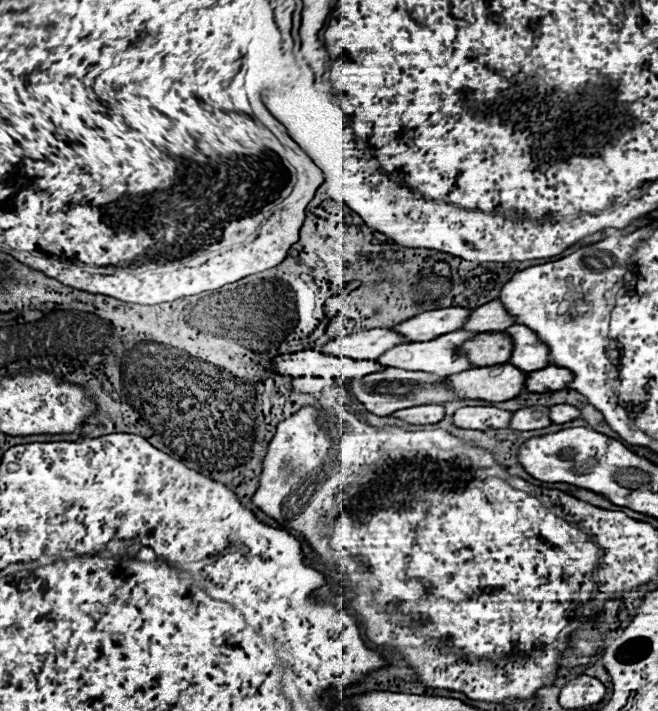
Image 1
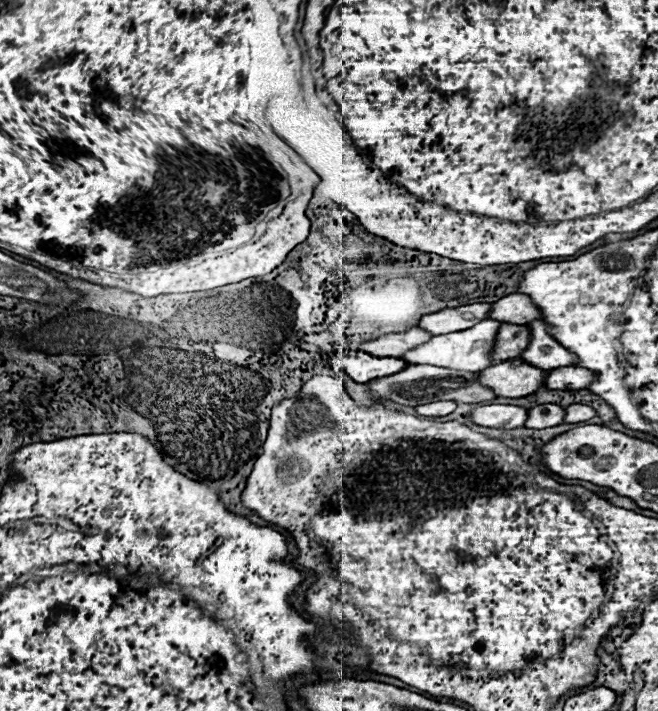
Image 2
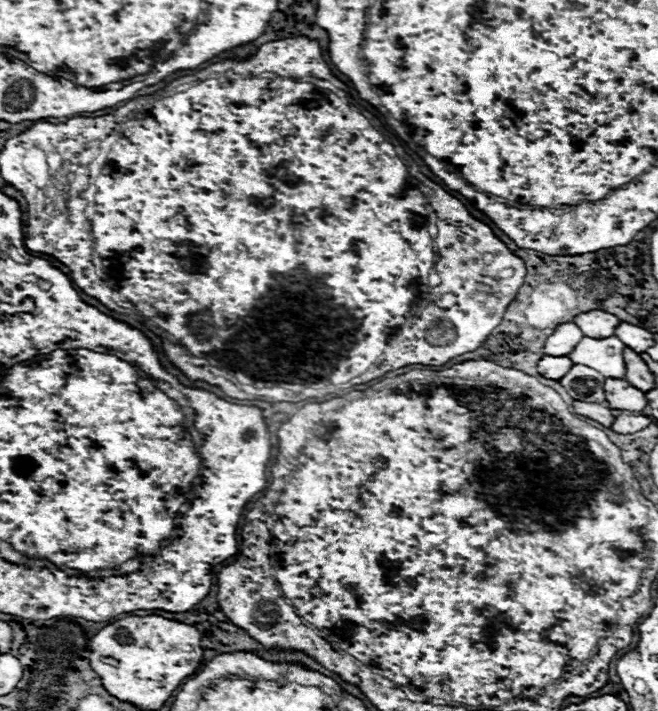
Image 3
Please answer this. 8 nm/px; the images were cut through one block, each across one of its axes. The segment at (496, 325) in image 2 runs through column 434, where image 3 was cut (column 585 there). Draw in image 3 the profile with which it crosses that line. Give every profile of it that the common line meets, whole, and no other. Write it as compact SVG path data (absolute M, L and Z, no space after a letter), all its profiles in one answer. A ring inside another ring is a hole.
M582 338L570 354L566 354L574 364L594 368L604 378L624 378L626 366L622 360L622 342L618 338Z

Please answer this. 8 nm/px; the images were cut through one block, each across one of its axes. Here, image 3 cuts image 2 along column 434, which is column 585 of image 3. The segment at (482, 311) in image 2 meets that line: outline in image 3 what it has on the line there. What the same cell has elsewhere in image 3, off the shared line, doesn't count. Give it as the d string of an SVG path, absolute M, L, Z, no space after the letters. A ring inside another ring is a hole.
M590 310L586 314L578 314L574 324L584 332L584 336L608 338L614 334L614 328L620 324L620 320L612 314L606 314L604 310Z

